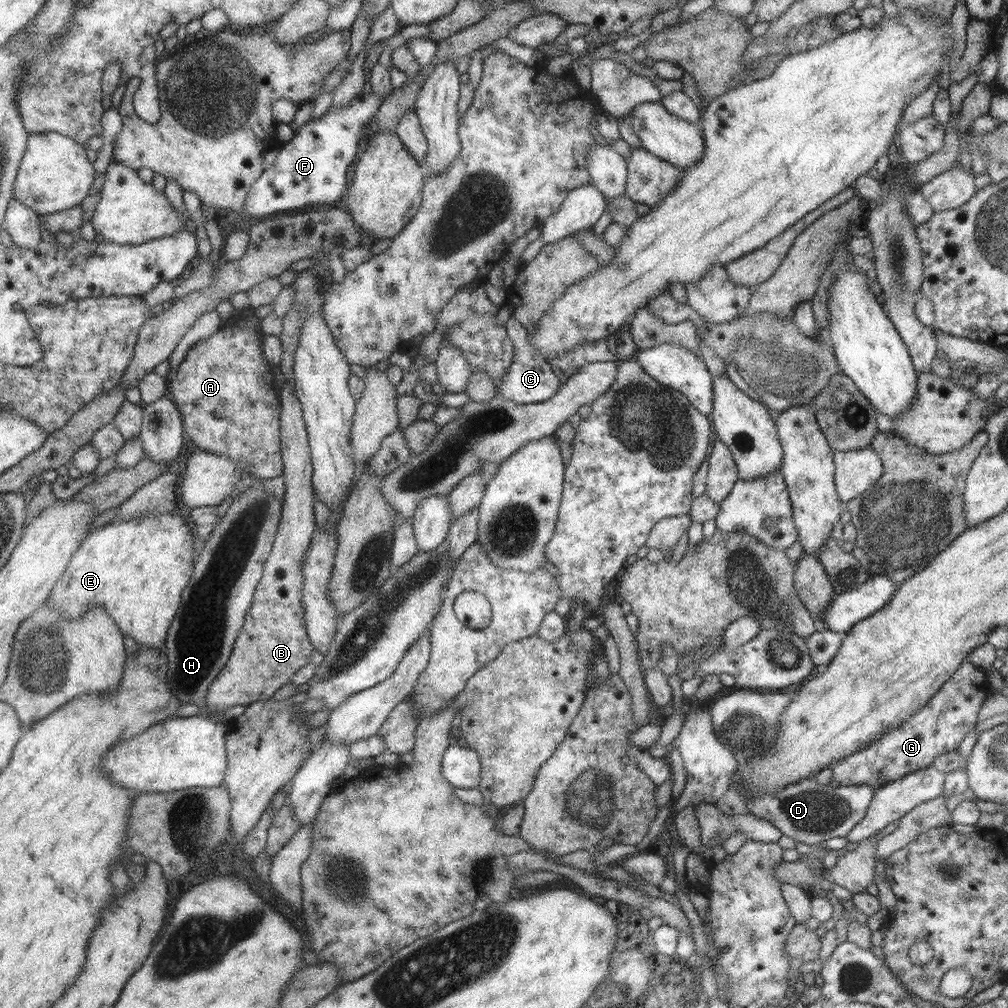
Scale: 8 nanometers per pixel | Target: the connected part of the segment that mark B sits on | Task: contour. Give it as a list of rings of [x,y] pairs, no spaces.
[[[287,380],[281,384],[280,400],[282,401],[282,457],[284,461],[284,479],[286,493],[284,496],[284,509],[282,512],[282,522],[278,532],[278,538],[274,544],[274,550],[267,559],[264,568],[264,577],[258,584],[254,603],[251,610],[247,613],[245,624],[239,633],[237,642],[234,646],[231,658],[227,661],[226,667],[211,685],[207,695],[209,708],[223,710],[231,706],[250,705],[257,701],[265,701],[274,698],[275,694],[286,684],[291,682],[291,678],[305,668],[314,659],[315,647],[311,642],[307,628],[305,606],[303,606],[303,591],[306,586],[306,558],[317,528],[317,518],[315,518],[315,491],[312,480],[314,479],[314,464],[312,457],[312,446],[304,415],[303,405],[298,398],[296,384],[291,386]]]

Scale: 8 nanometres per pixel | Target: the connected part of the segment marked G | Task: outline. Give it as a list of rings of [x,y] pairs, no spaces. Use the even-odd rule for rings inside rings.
[[[964,660],[941,688],[913,716],[904,720],[895,730],[857,752],[843,756],[832,766],[832,779],[840,785],[867,785],[879,788],[884,784],[931,766],[933,758],[954,751],[965,735],[974,728],[976,718],[989,688],[987,671]]]

